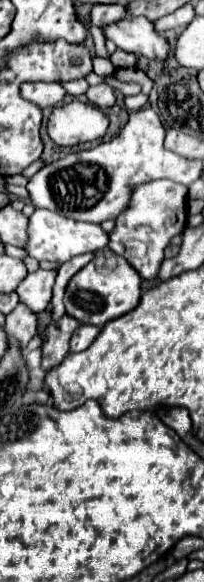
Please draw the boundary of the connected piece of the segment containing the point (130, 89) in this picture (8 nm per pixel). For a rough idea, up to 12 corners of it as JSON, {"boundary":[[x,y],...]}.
{"boundary":[[116,73],[104,77],[116,95],[140,93],[138,83],[124,83]]}

